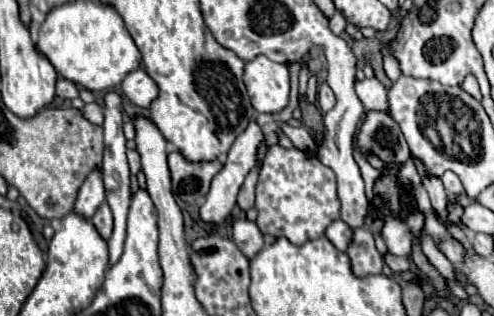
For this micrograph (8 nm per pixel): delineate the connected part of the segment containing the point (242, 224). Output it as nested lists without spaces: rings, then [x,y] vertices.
[[[234,219],[232,223],[232,233],[234,233],[234,243],[238,245],[238,249],[248,257],[252,259],[256,255],[256,251],[260,251],[264,247],[264,241],[262,241],[262,233],[258,229],[256,223],[248,221],[248,219]]]

